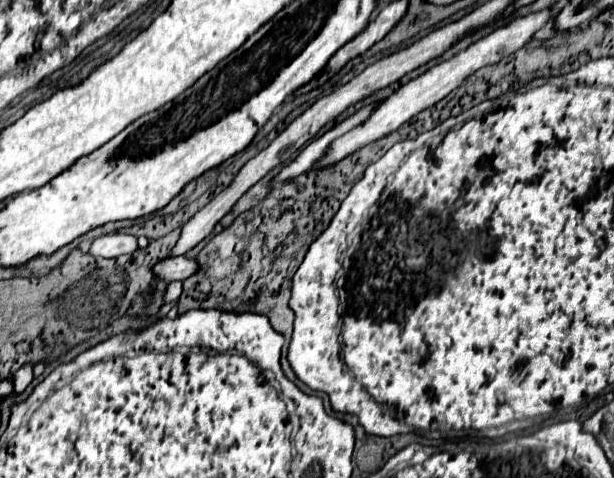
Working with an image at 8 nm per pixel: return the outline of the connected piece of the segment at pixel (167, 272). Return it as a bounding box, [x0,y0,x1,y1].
[153,257,197,281]

